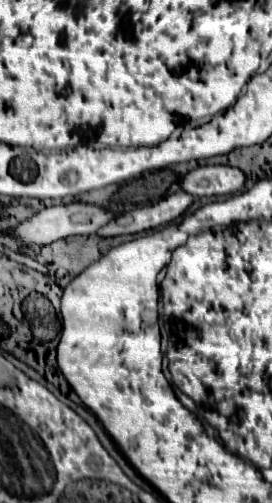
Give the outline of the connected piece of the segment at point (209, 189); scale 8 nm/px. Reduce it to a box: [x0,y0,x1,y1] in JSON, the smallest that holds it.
[182,166,244,196]

